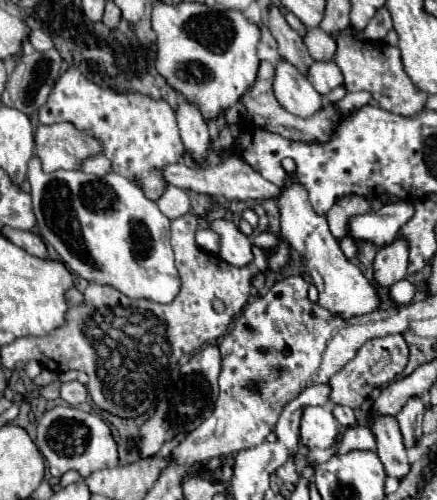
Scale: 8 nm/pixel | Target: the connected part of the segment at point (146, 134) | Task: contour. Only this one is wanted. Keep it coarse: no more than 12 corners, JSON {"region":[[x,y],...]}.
{"region":[[76,68],[40,122],[72,122],[156,200],[184,154],[164,100],[116,94]]}

